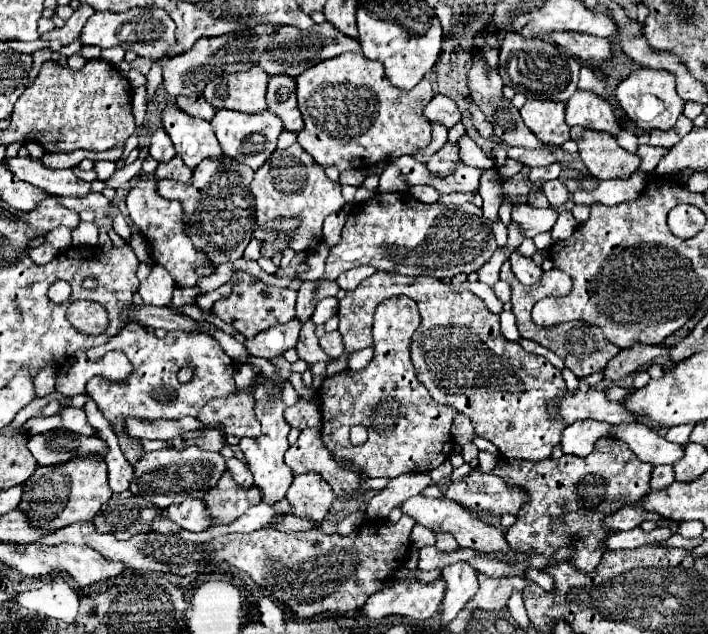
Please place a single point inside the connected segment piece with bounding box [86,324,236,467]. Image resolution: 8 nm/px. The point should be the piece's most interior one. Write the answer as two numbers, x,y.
151,390

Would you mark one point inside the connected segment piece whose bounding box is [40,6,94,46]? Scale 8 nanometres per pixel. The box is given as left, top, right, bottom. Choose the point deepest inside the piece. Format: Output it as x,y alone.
71,30

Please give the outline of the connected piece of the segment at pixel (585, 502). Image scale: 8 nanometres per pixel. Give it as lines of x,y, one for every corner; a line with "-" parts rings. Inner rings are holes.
600,440
586,458
574,454
564,454
558,460
546,458
542,462
502,458
494,474
506,484
528,492
526,506
518,510
516,522
506,532
508,544
516,552
542,554
546,558
552,558
562,546
572,546
576,552
570,556
570,562
580,572
592,572
606,552
604,540
614,534
604,526
604,518
628,504
636,504
648,494
652,464
638,460
622,440

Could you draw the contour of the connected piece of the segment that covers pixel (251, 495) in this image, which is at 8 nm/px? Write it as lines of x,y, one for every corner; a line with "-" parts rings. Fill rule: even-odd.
224,472
214,490
204,496
206,506
212,512
214,524
230,524
240,518
250,506
260,504
260,490
254,486
250,490
240,488
230,472

